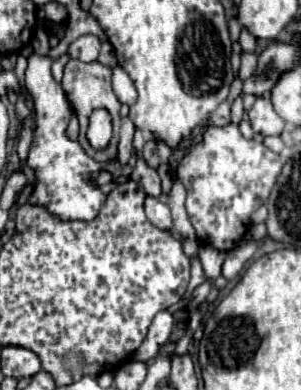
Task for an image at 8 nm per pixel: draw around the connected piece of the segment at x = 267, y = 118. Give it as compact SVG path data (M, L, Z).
M259 97L253 105L253 109L249 111L249 119L251 119L251 127L255 133L261 133L263 137L267 135L281 135L285 121L275 113L271 99L267 97Z

